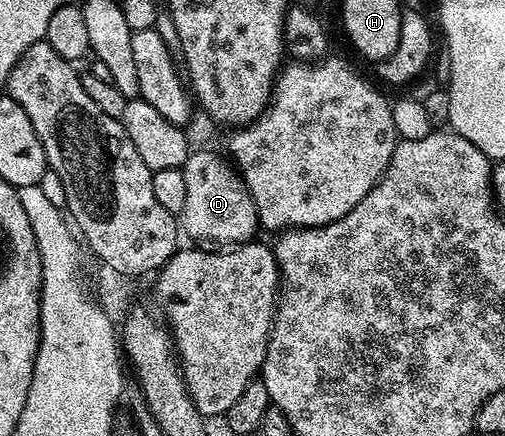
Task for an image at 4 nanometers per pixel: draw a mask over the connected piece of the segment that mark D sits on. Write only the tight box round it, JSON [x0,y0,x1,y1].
[179,149,259,251]

